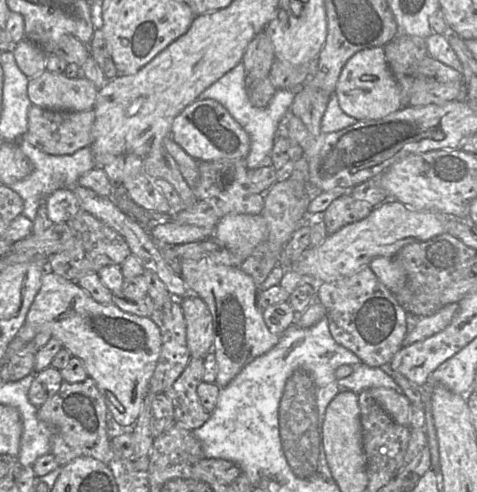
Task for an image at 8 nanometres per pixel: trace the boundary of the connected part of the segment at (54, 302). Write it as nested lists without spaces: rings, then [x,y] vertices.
[[[46,271],[25,324],[35,333],[50,333],[61,341],[72,356],[82,360],[88,376],[95,380],[105,398],[110,417],[116,423],[125,427],[135,424],[162,347],[160,329],[150,317],[124,312],[114,304],[101,304],[76,281]]]

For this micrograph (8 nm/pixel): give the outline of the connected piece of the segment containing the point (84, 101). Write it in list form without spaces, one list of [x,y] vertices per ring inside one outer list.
[[[43,71],[29,80],[27,93],[34,106],[82,112],[93,109],[98,90],[83,76],[70,78],[61,73]]]

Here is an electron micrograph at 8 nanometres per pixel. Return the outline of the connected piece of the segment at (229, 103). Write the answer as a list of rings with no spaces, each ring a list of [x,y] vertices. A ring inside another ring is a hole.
[[[242,63],[224,74],[216,82],[206,88],[197,100],[213,99],[222,104],[230,115],[240,124],[250,138],[250,148],[245,156],[249,169],[270,165],[270,154],[274,145],[274,138],[281,119],[290,110],[297,90],[278,89],[264,108],[254,106],[245,88],[246,70]]]

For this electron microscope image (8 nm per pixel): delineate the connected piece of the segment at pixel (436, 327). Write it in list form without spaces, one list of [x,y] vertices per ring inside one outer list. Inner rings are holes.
[[[452,303],[442,306],[435,314],[427,317],[417,317],[414,325],[404,337],[403,346],[425,340],[445,329],[454,318],[458,310],[458,304]]]

